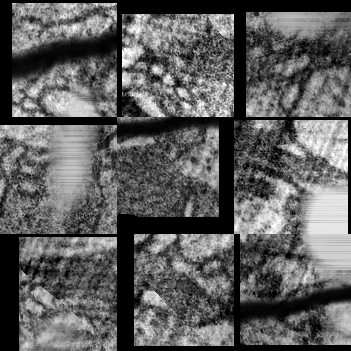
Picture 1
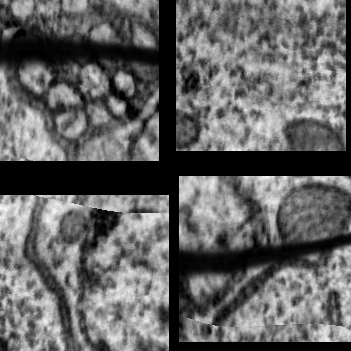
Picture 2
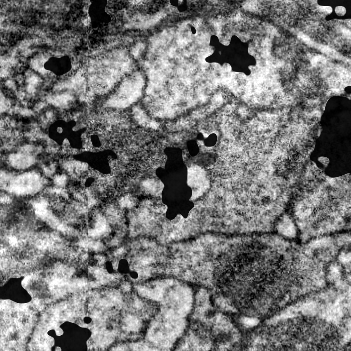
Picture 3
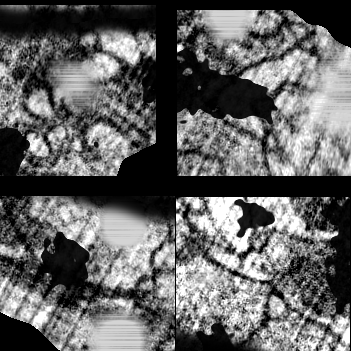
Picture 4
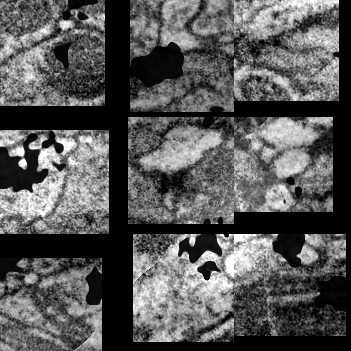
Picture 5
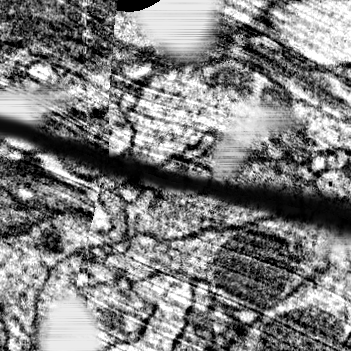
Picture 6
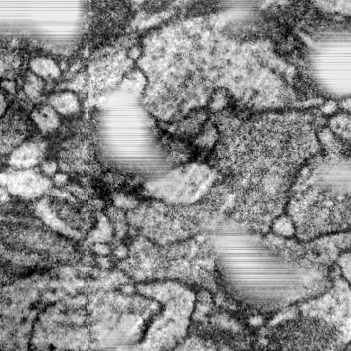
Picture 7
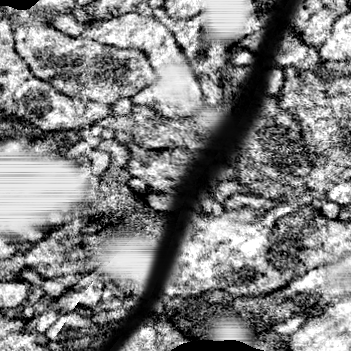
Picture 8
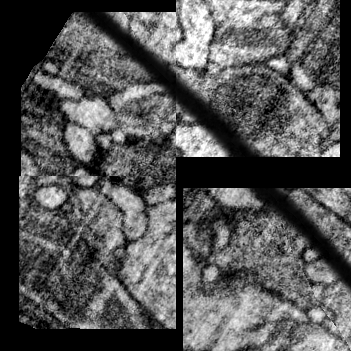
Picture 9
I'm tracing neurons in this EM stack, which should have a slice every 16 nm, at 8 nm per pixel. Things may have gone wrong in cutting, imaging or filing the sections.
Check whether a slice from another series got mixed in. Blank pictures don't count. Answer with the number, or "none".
2

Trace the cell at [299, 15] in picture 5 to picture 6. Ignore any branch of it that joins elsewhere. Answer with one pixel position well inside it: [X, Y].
[10, 273]

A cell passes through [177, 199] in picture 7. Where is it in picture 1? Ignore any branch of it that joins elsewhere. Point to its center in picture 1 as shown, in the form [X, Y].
[225, 336]

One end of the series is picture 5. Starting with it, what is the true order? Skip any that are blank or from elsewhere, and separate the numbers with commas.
5, 9, 7, 4, 3, 6, 1, 8

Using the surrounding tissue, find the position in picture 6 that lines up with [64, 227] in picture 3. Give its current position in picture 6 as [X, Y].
[75, 180]

